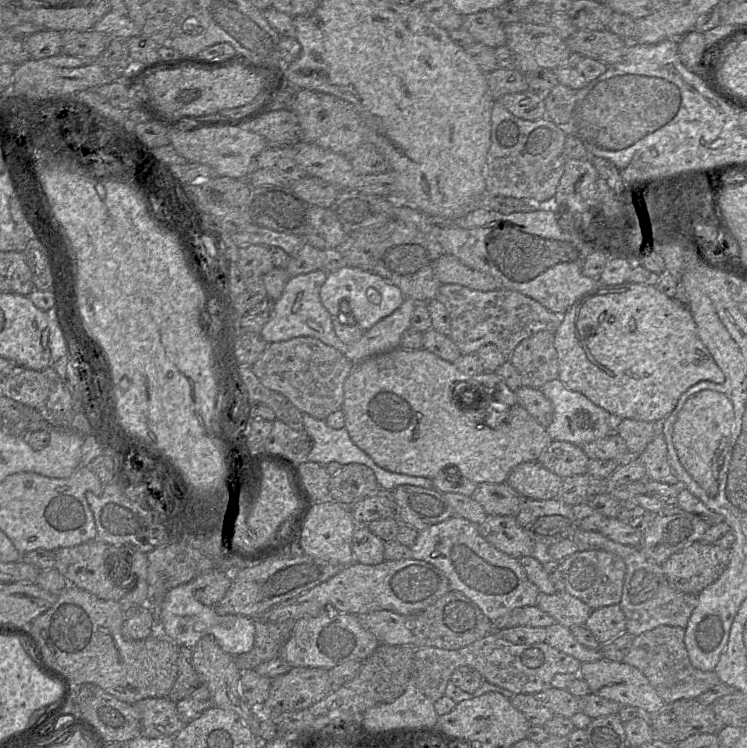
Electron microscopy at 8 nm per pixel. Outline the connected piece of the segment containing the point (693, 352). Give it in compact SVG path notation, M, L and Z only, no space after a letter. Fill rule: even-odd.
M629 281L619 285L606 285L598 282L594 289L579 297L564 313L564 319L555 332L554 345L558 355L558 378L566 387L584 394L593 403L608 411L616 420L634 419L661 423L675 409L681 395L691 386L704 380L717 384L722 384L725 381L724 373L698 336L697 326L689 308L680 306L673 298L660 292L654 285Z

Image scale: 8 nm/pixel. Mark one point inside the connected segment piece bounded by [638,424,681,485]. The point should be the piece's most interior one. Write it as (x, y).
(655, 457)

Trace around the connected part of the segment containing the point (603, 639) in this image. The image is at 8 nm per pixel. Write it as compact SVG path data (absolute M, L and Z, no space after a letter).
M619 604L604 606L592 610L585 626L601 646L625 631L625 615Z

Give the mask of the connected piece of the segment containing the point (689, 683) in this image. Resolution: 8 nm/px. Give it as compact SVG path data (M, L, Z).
M660 625L634 636L623 662L639 669L666 704L680 699L697 699L720 682L714 670L702 671L692 665L685 644L685 628L678 626Z

